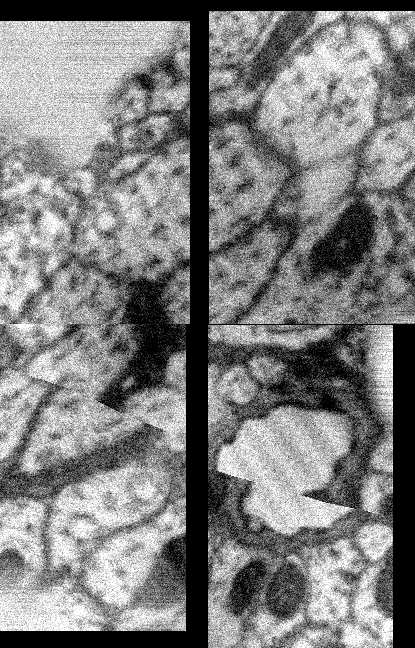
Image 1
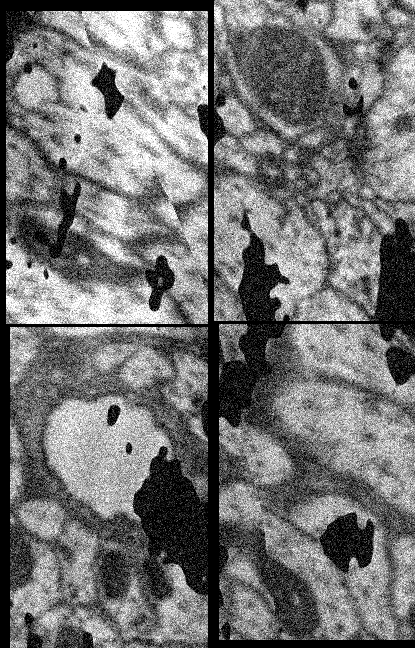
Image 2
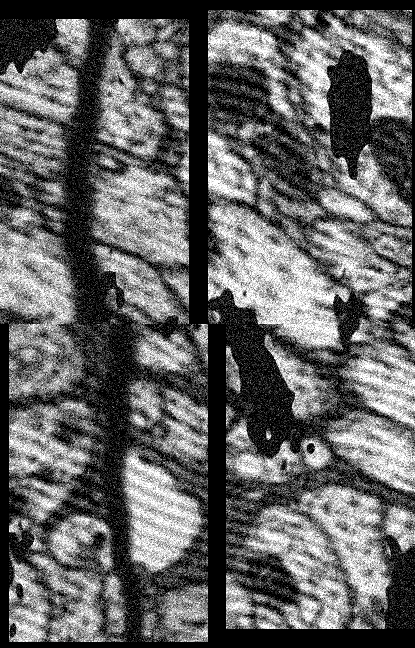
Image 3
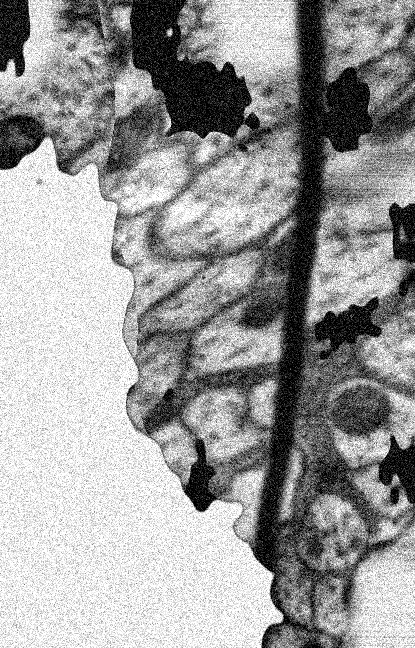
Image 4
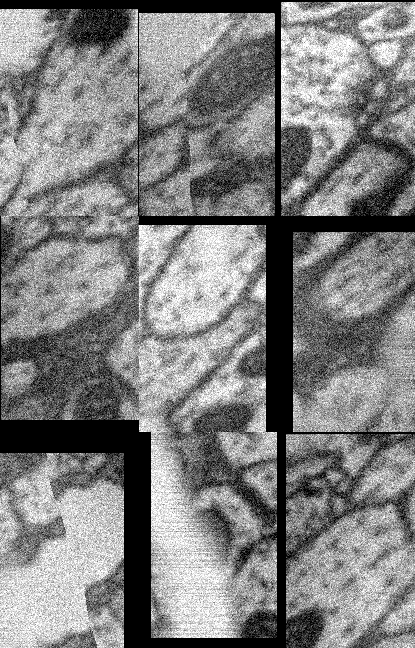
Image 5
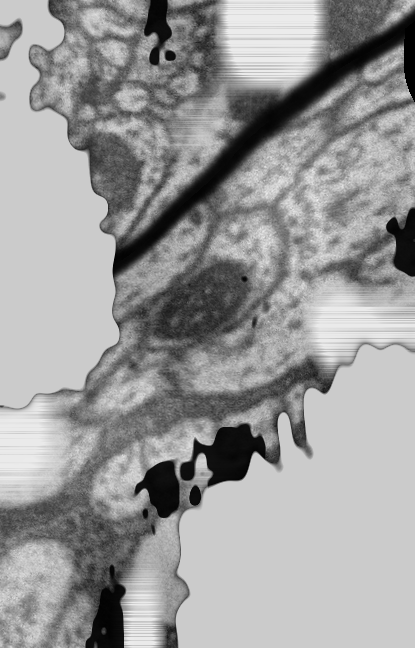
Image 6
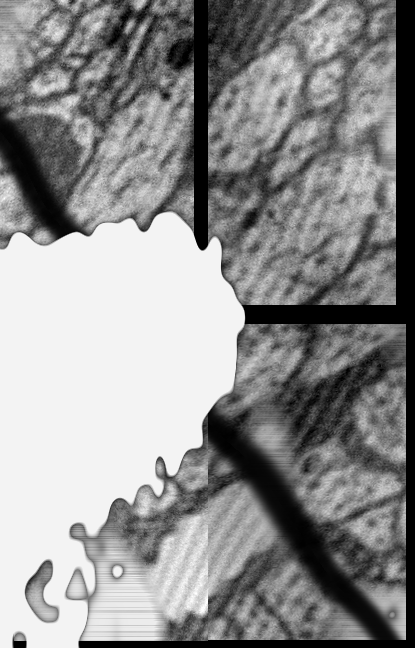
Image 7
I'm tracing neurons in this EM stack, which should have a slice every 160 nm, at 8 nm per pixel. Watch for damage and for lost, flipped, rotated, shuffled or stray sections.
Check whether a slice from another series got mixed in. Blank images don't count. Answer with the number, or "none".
none

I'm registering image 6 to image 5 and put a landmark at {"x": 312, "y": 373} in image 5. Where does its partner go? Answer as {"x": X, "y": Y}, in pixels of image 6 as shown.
{"x": 7, "y": 530}

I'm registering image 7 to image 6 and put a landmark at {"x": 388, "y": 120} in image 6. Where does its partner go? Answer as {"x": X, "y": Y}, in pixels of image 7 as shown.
{"x": 355, "y": 135}

